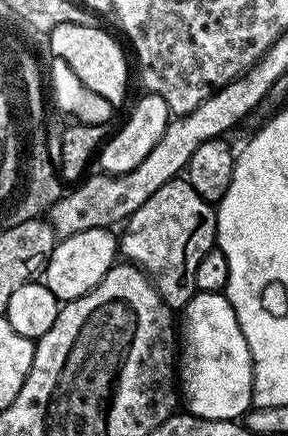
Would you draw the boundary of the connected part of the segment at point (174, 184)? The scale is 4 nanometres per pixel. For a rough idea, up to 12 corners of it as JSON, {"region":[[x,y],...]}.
{"region":[[167,181],[124,220],[120,254],[170,309],[198,292],[217,212]]}

